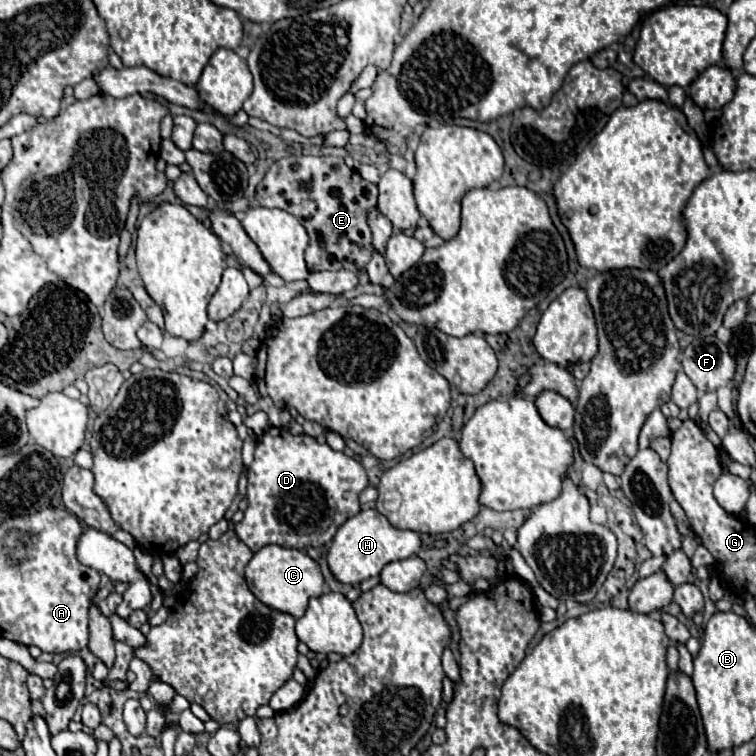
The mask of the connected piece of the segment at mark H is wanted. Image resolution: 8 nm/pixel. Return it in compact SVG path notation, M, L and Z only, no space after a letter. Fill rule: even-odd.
M369 507L369 509L361 509L355 517L347 519L337 529L333 543L329 547L327 563L329 563L329 569L333 571L333 575L341 583L359 585L361 581L379 575L387 563L407 559L407 557L415 555L419 549L421 549L421 535L419 533L395 529L387 521L387 517L383 517L377 509Z

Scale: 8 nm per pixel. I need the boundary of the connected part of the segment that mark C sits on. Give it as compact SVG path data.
M267 545L253 555L245 569L247 581L253 587L253 595L265 605L289 613L293 617L301 617L307 609L309 597L319 597L323 593L323 573L315 559L311 559L305 551L287 549L281 545Z

